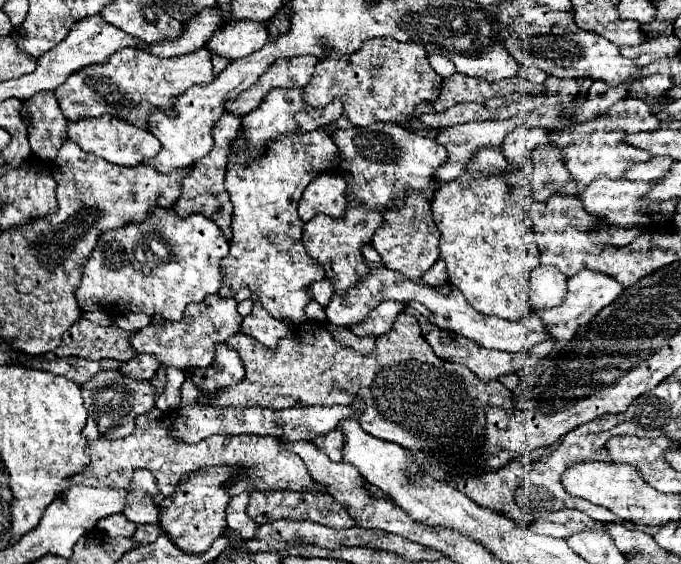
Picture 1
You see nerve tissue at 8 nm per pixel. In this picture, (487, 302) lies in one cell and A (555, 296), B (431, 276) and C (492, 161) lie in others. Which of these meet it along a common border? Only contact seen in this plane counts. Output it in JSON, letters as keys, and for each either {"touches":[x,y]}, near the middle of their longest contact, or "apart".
{"A":{"touches":[529,287]},"B":{"touches":[446,268]},"C":{"touches":[495,173]}}

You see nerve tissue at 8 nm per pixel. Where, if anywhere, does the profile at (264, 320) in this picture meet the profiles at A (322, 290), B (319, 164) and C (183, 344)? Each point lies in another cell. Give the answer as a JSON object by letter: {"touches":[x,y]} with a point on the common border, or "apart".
{"A":"apart","B":{"touches":[268,312]},"C":{"touches":[240,324]}}

